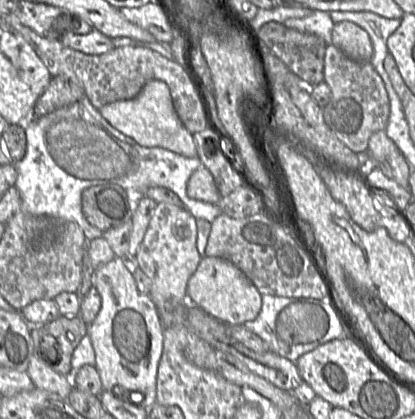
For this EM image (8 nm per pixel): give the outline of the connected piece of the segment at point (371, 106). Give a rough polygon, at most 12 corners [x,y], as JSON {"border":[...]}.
{"border":[[332,44],[323,72],[326,124],[366,153],[388,123],[390,103],[371,62]]}

